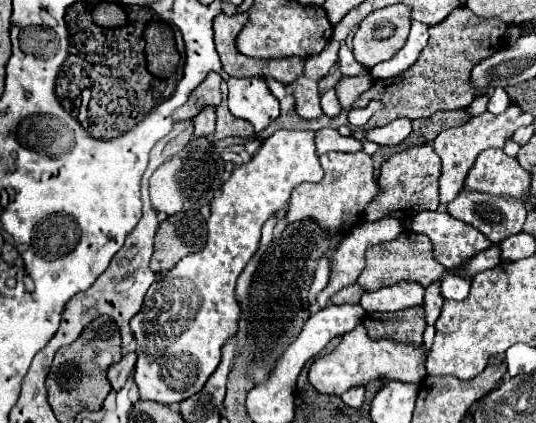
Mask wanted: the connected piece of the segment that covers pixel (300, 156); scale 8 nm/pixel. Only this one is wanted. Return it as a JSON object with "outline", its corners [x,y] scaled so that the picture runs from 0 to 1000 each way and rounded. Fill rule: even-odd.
{"outline":[[[515,307],[496,336],[489,336],[485,355],[463,388],[444,392],[429,426],[414,435],[410,463],[392,478],[396,511],[388,520],[388,572],[366,600],[343,605],[321,638],[313,638],[299,662],[291,662],[272,690],[265,733],[243,761],[250,799],[257,804],[257,856],[250,898],[261,917],[261,941],[287,946],[299,955],[325,955],[340,950],[377,922],[384,894],[407,870],[414,846],[414,818],[440,794],[444,761],[451,747],[451,728],[440,709],[437,681],[448,643],[474,605],[485,577],[485,539],[489,530],[511,511],[519,496],[534,496],[541,478],[545,449],[563,435],[567,426],[597,430],[604,416],[601,392],[593,383],[586,355],[586,312],[560,312],[560,307]]]}

